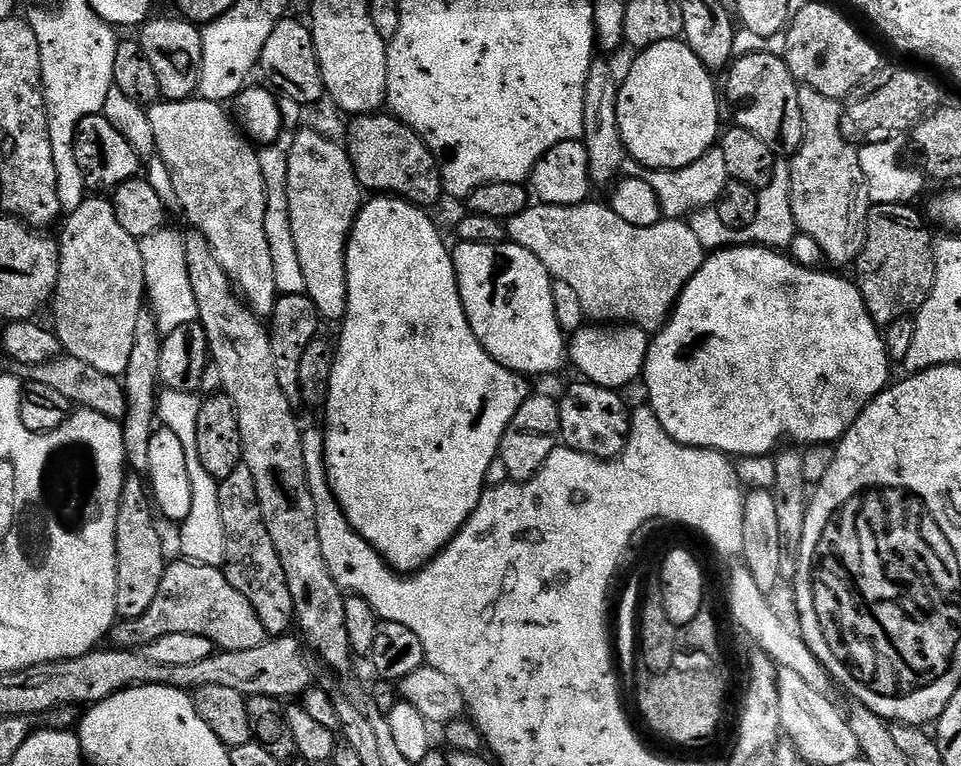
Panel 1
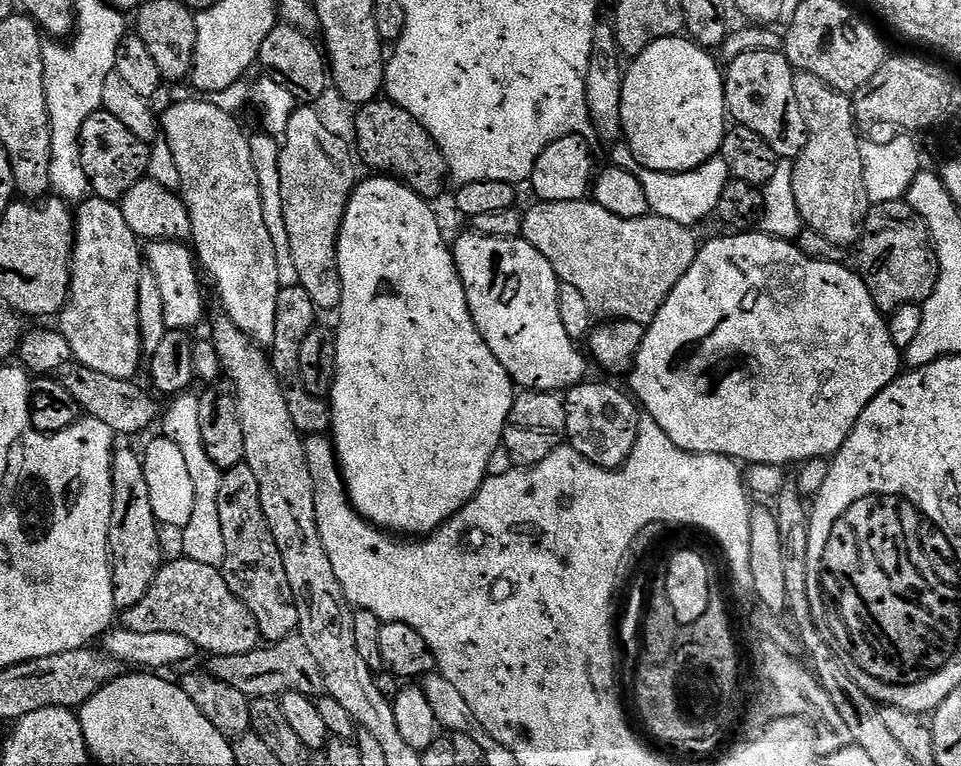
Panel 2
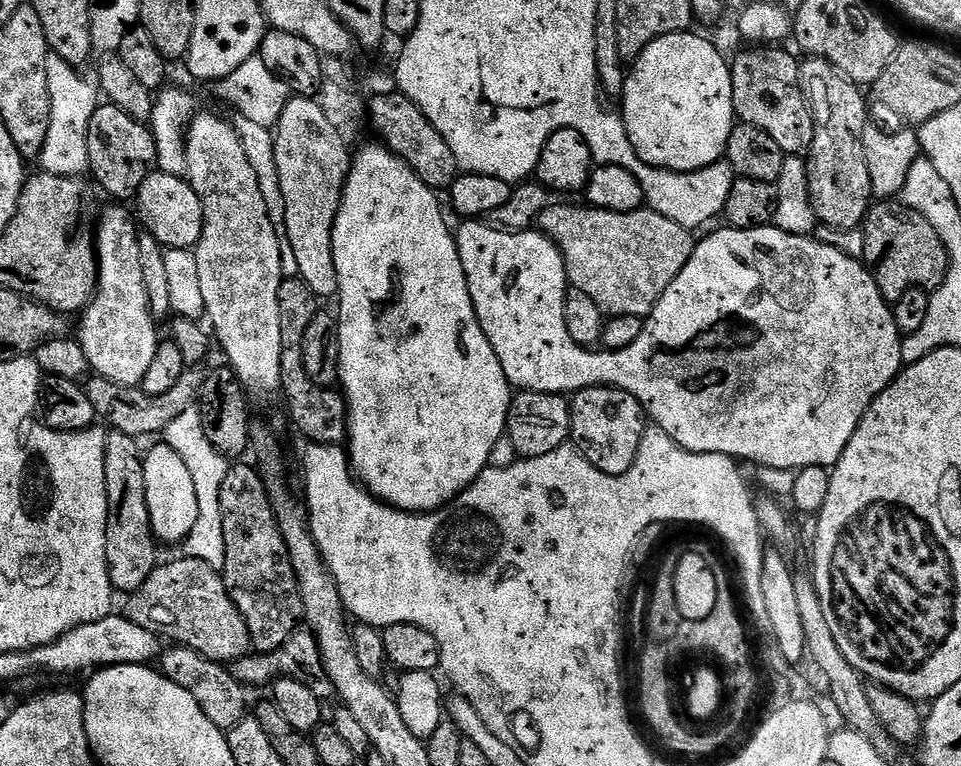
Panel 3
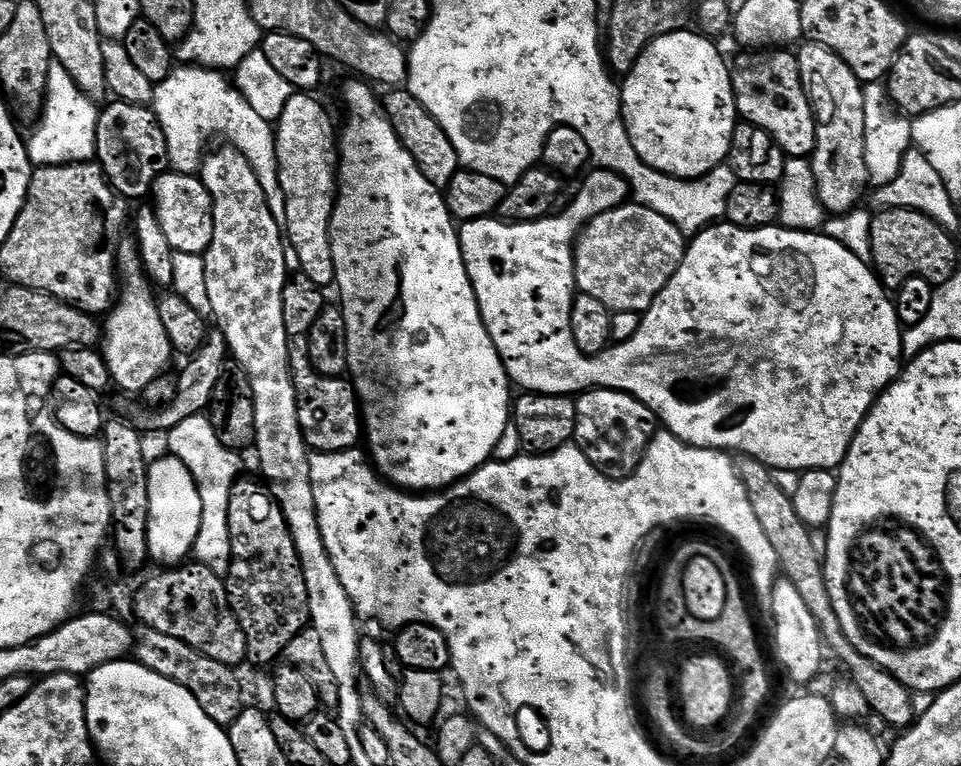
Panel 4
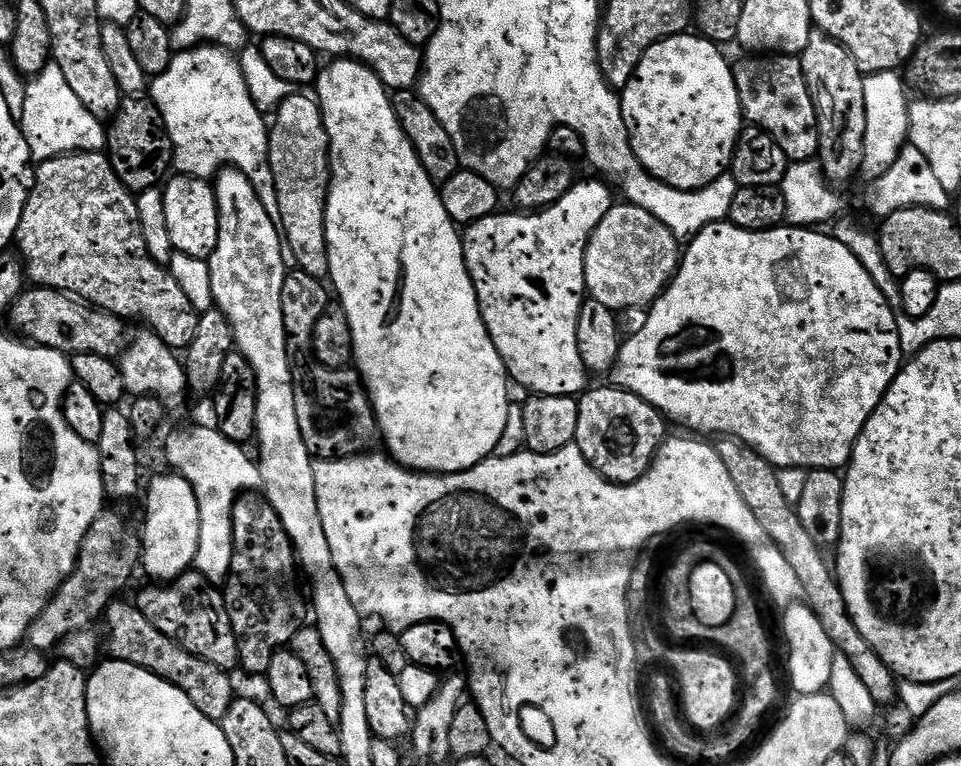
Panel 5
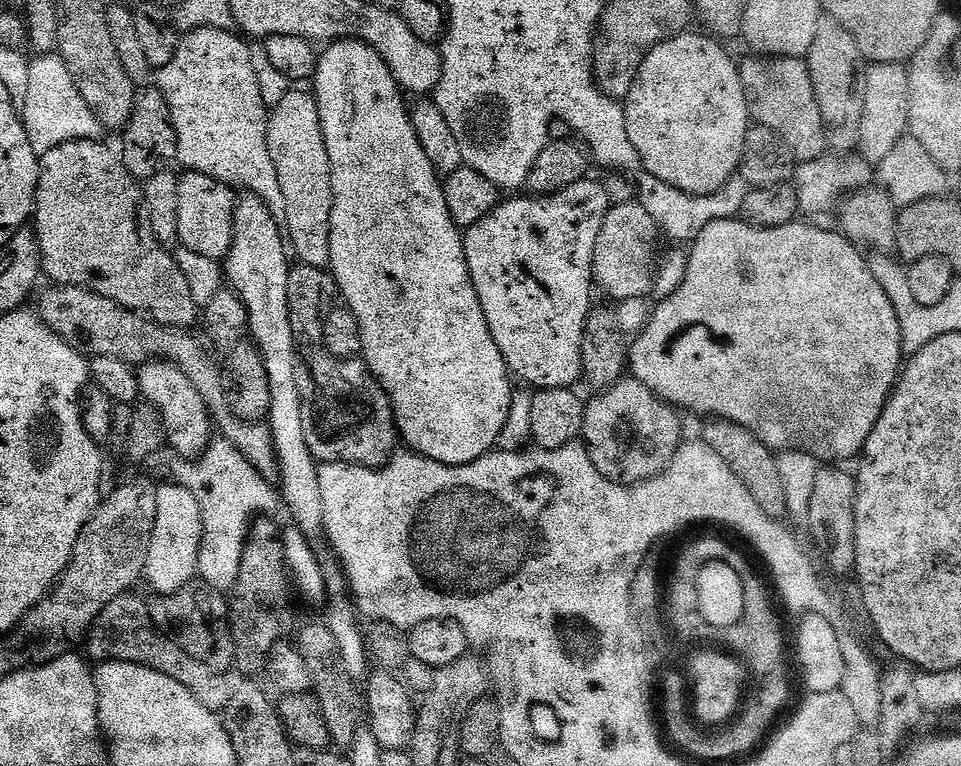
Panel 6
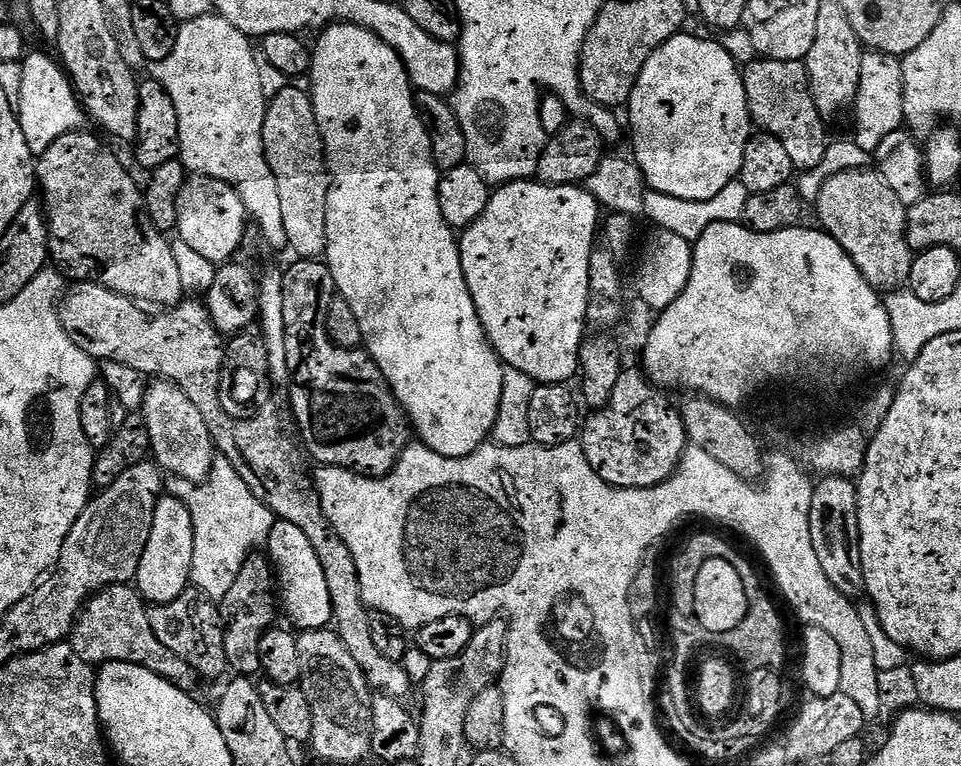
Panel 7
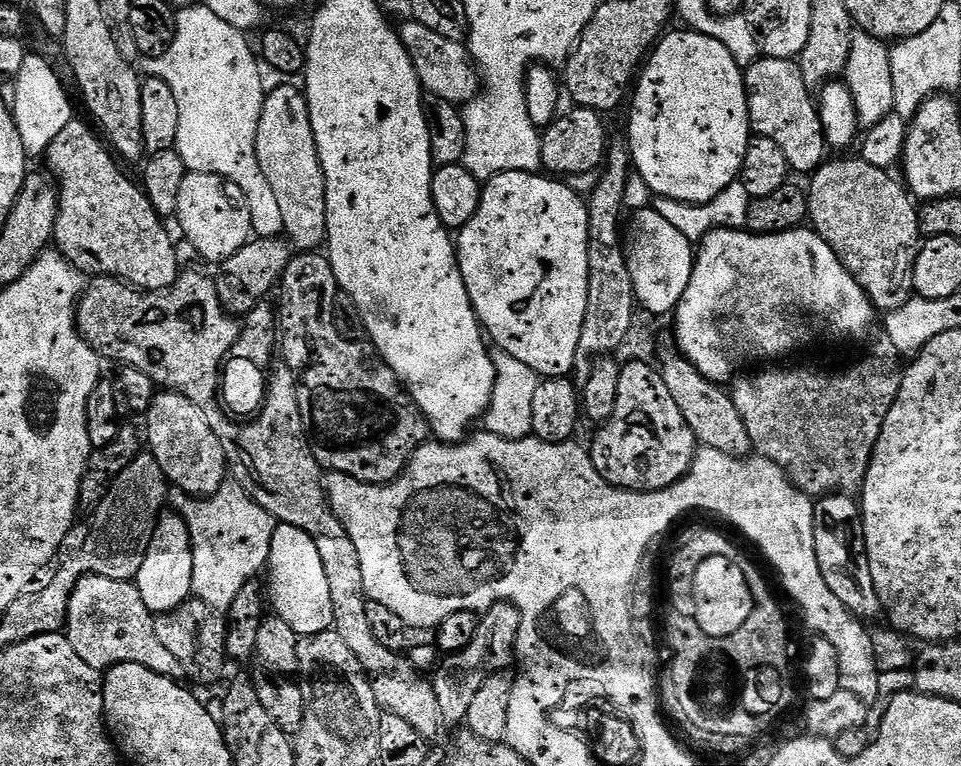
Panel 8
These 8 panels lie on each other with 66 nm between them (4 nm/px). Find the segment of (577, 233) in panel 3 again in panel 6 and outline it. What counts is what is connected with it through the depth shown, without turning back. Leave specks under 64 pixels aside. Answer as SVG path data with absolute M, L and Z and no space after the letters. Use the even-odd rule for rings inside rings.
M640 203L609 207L592 255L595 283L600 283L601 290L612 300L640 300L644 295L649 295L653 291L653 277L658 265L656 247L660 240L660 228Z

